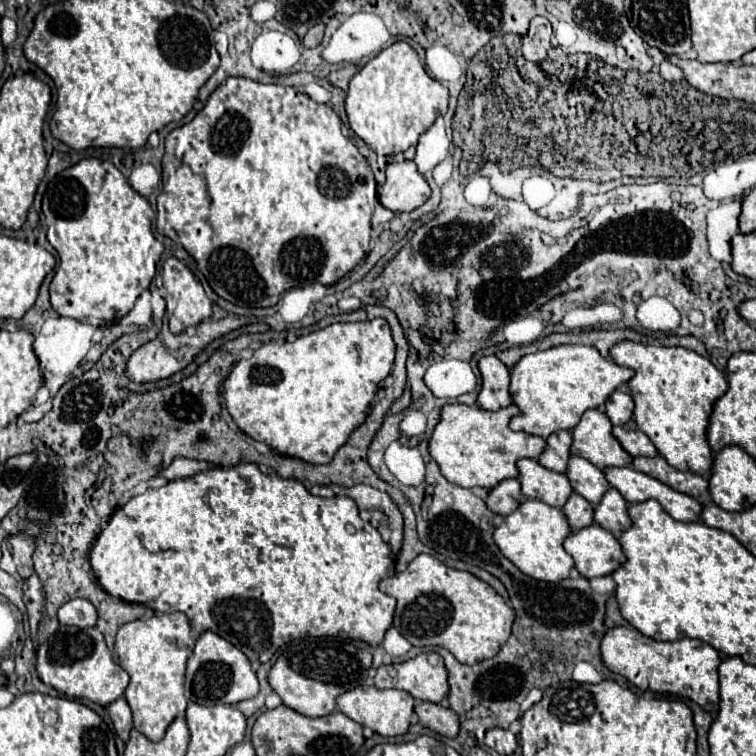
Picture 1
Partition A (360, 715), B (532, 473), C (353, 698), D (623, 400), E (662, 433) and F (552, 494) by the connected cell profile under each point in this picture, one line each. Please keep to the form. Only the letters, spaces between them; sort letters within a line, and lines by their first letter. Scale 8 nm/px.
A C
B F
D
E

